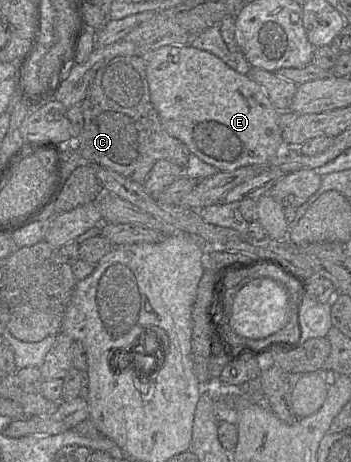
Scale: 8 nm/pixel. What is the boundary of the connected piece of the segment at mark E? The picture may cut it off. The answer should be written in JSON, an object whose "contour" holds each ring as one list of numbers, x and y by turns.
{"contour":[[171,44,144,54,150,100,161,125,171,136,182,141,190,153,219,171,234,171,244,166,266,166,284,150,279,126,280,112,263,88,249,75,230,68,219,57,190,44]]}

